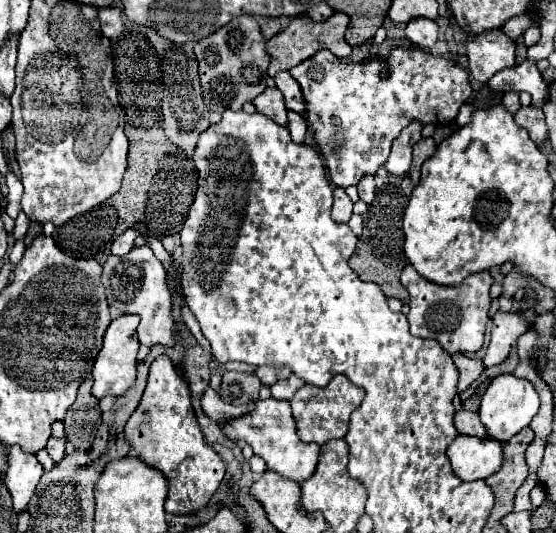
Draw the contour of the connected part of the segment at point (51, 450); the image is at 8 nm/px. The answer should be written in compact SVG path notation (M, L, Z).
M51 437L49 439L49 443L47 443L47 453L51 455L51 459L55 461L55 463L59 463L63 457L65 457L65 439L55 439L55 437Z

